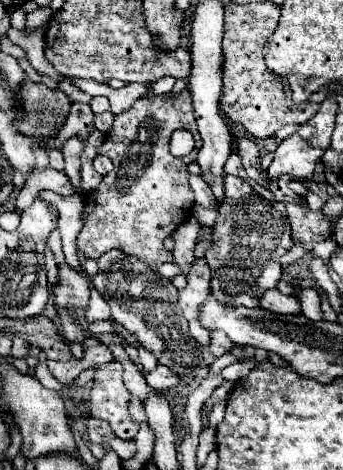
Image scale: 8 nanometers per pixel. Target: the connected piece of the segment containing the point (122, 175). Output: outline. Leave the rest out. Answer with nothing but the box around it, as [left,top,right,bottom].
[77,89,197,269]

